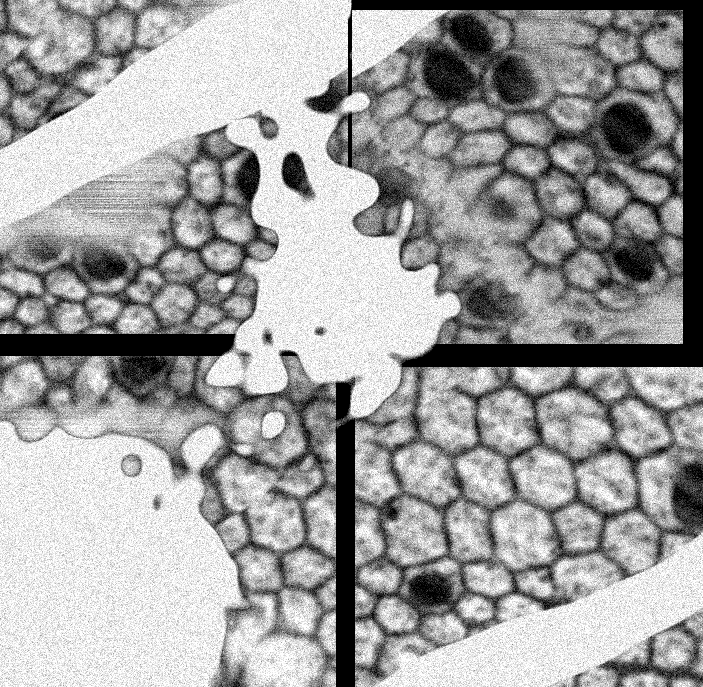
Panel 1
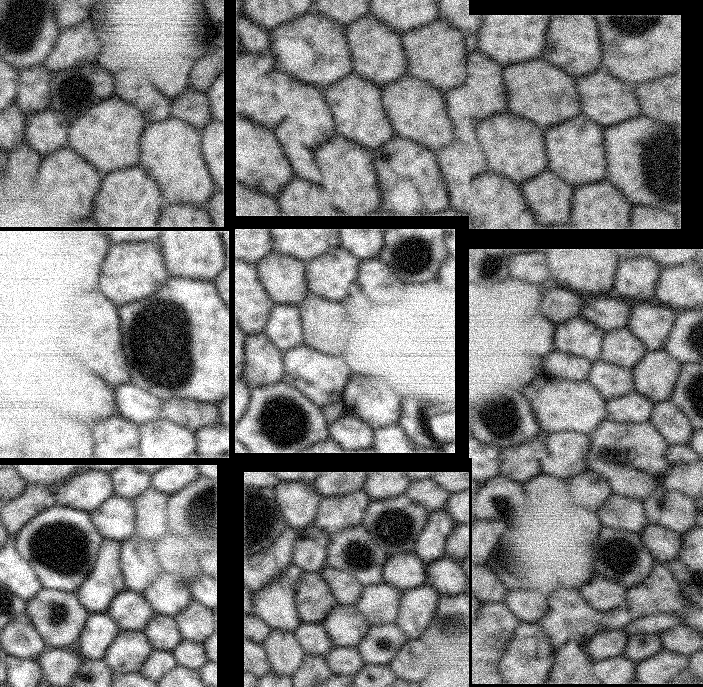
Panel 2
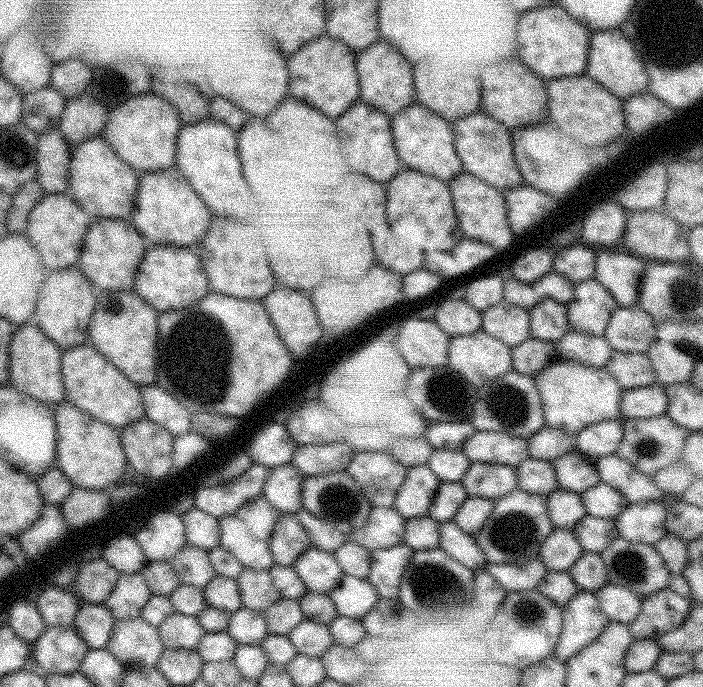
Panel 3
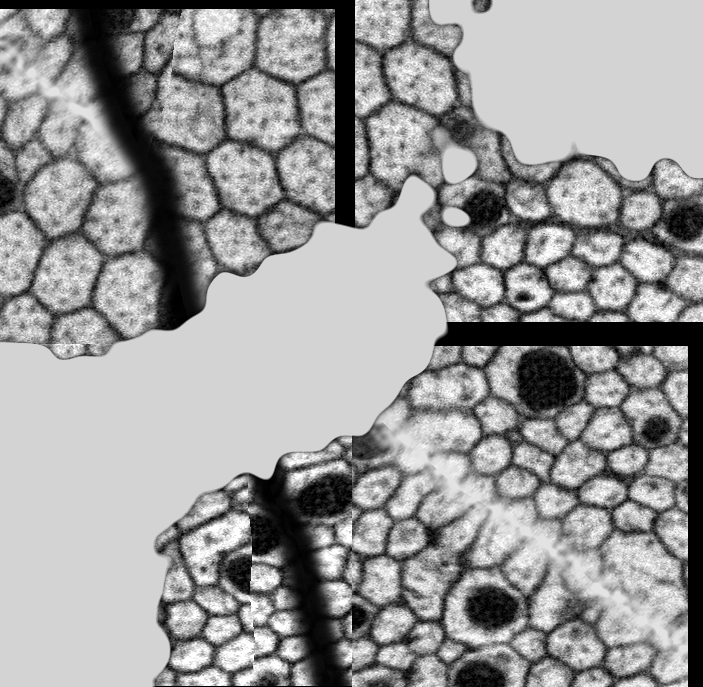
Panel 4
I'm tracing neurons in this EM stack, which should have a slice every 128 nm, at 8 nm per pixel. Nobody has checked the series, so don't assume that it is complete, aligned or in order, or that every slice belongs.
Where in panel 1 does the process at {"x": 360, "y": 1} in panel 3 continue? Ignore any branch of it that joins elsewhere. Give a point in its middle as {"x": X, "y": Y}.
{"x": 292, "y": 369}

